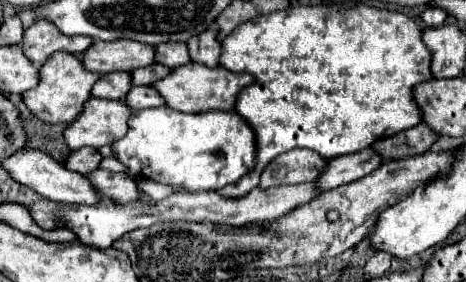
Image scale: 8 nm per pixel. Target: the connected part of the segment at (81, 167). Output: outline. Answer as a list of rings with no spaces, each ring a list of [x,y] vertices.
[[[82,147],[82,149],[76,149],[76,151],[72,151],[68,157],[66,157],[66,161],[64,161],[64,167],[66,169],[70,169],[70,171],[76,171],[76,173],[90,173],[92,169],[96,169],[98,167],[98,163],[100,163],[100,153],[96,151],[96,149],[92,149],[92,147]]]

